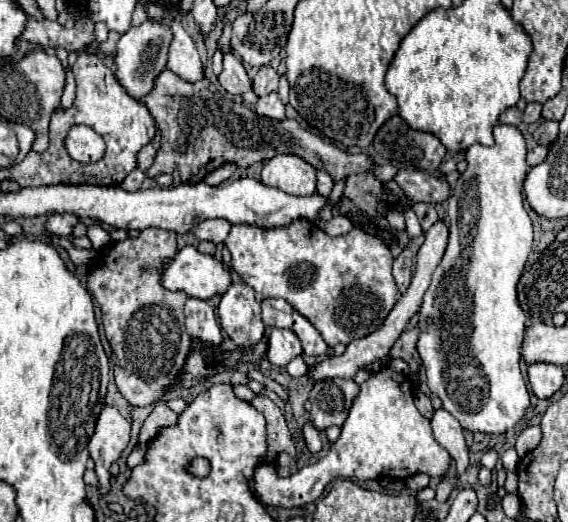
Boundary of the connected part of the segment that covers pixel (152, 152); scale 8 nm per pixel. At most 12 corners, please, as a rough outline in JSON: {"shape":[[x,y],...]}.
{"shape":[[152,144],[138,152],[138,168],[142,172],[152,166],[156,148]]}

